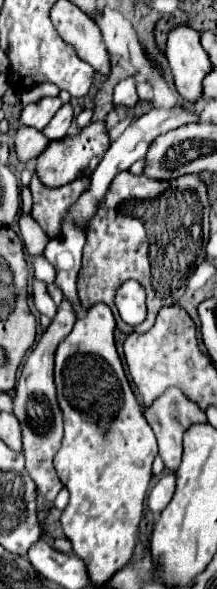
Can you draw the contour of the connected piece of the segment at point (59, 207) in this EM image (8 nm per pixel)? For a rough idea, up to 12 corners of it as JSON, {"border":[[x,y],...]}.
{"border":[[33,174],[31,214],[49,238],[69,204],[87,188],[81,178],[49,188]]}

